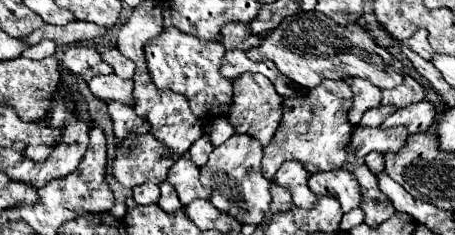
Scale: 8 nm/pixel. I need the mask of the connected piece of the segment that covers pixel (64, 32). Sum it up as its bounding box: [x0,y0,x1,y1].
[22,21,106,45]

